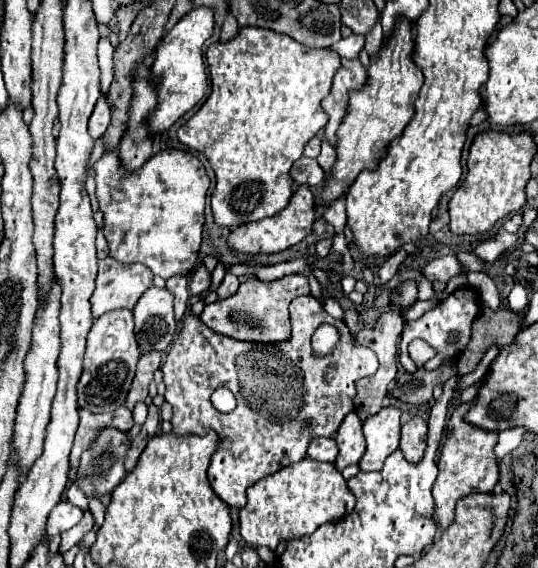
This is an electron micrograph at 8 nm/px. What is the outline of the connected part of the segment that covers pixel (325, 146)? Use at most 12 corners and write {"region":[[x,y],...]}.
{"region":[[321,135],[321,153],[317,163],[329,179],[331,165],[335,163],[335,149]]}

